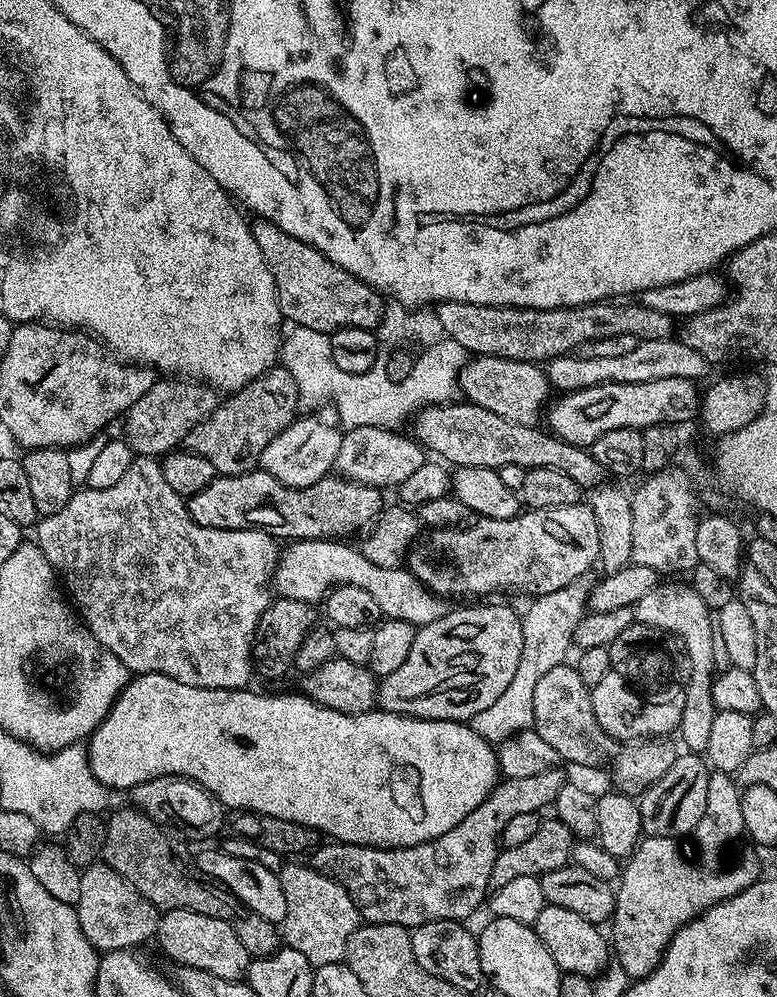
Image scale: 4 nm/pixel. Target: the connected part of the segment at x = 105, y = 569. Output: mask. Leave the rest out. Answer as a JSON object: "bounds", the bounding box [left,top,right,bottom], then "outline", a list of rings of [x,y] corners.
{"bounds":[34,456,278,689],"outline":[[[136,456],[132,461],[130,470],[122,474],[114,486],[106,486],[106,490],[94,490],[84,486],[82,490],[73,491],[70,502],[58,510],[58,514],[50,514],[43,517],[35,525],[34,542],[46,554],[50,566],[56,571],[57,577],[62,581],[75,611],[90,631],[92,637],[97,640],[110,654],[120,659],[129,673],[139,674],[142,672],[157,672],[166,674],[178,682],[186,682],[195,688],[239,688],[243,689],[244,684],[254,673],[254,661],[252,659],[252,641],[256,638],[256,628],[260,625],[260,619],[274,596],[270,591],[272,573],[276,570],[278,559],[277,541],[272,533],[265,532],[263,528],[239,528],[238,530],[218,530],[198,526],[188,516],[188,506],[185,497],[179,496],[173,490],[166,478],[162,478],[162,470],[159,463],[151,456]]]}

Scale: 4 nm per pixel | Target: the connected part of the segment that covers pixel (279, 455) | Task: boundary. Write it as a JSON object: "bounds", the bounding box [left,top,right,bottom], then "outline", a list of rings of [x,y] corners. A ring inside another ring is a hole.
{"bounds":[259,414,342,488],"outline":[[[316,414],[304,415],[282,429],[260,455],[259,467],[291,488],[305,488],[329,475],[336,467],[338,446],[342,446],[342,432],[335,423],[327,424]]]}

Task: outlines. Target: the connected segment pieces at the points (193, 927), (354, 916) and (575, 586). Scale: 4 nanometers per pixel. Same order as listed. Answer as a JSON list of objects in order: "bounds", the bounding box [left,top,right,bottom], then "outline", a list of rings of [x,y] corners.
[{"bounds":[154,910,250,981],"outline":[[[167,910],[161,915],[154,940],[164,947],[164,952],[170,959],[180,960],[176,962],[194,962],[195,967],[206,970],[218,978],[239,981],[248,971],[250,957],[238,934],[234,934],[234,930],[226,926],[222,918],[210,918],[210,914],[198,914],[190,910]]]},{"bounds":[278,862,360,966],"outline":[[[288,862],[278,875],[286,894],[286,918],[282,925],[282,940],[285,945],[303,956],[313,966],[338,964],[344,960],[346,942],[350,934],[360,927],[360,910],[341,884],[307,863]]]},{"bounds":[468,571,596,744],"outline":[[[586,571],[561,589],[531,599],[530,606],[521,613],[522,651],[514,677],[493,705],[474,714],[468,721],[471,728],[484,740],[498,744],[507,736],[532,728],[534,688],[547,670],[565,663],[576,628],[588,610],[589,594],[596,581],[593,574],[593,571]]]}]

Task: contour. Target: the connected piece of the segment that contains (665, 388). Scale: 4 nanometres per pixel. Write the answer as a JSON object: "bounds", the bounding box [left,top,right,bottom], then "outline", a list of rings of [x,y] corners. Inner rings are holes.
{"bounds":[546,378,701,446],"outline":[[[658,378],[654,382],[626,382],[625,384],[603,384],[590,386],[577,392],[563,393],[560,400],[553,399],[546,412],[546,424],[552,435],[562,438],[571,444],[591,446],[592,443],[606,430],[622,430],[623,428],[646,429],[655,424],[683,425],[683,420],[688,420],[692,415],[697,415],[701,407],[701,393],[697,390],[697,381],[686,378]]]}

